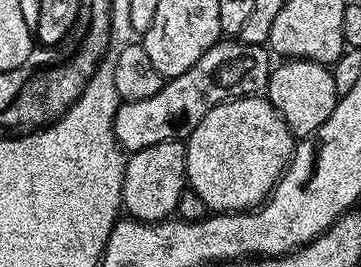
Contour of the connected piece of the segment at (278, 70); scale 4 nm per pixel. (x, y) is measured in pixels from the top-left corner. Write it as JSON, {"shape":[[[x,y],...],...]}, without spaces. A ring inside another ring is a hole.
{"shape":[[[286,59],[278,64],[271,68],[264,96],[272,103],[272,107],[276,107],[276,111],[282,116],[295,138],[313,138],[318,128],[328,119],[328,115],[332,115],[340,96],[336,91],[333,72],[315,61]]]}

